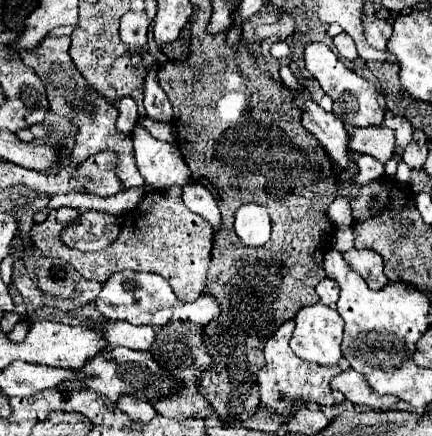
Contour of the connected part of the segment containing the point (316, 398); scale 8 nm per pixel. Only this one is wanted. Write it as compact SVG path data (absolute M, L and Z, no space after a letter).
M288 320L280 326L280 330L274 334L274 338L270 338L264 344L264 358L266 364L264 368L258 370L258 388L260 388L260 400L264 404L264 408L272 410L272 412L284 412L288 414L290 408L294 408L296 400L304 400L304 402L316 402L322 406L334 406L338 402L344 400L344 396L336 390L330 388L330 380L340 374L338 366L326 368L326 366L316 366L312 362L304 362L300 360L292 348L290 348L290 338L294 332L296 322Z

